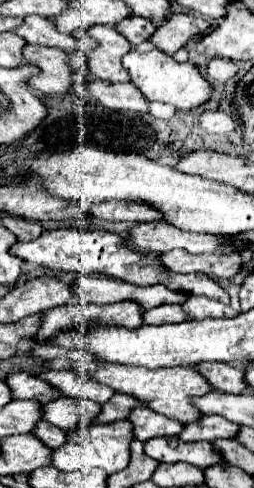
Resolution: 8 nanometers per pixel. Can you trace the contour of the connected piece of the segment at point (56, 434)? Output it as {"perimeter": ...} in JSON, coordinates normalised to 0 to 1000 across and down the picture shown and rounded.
{"perimeter":[[[185,863],[154,867],[154,875],[138,875],[130,887],[138,887],[169,908],[185,908],[201,920],[256,912],[256,908],[264,908],[264,895],[272,895],[272,883],[248,883],[248,879],[232,879],[232,875],[217,875],[217,871],[185,867]]]}

